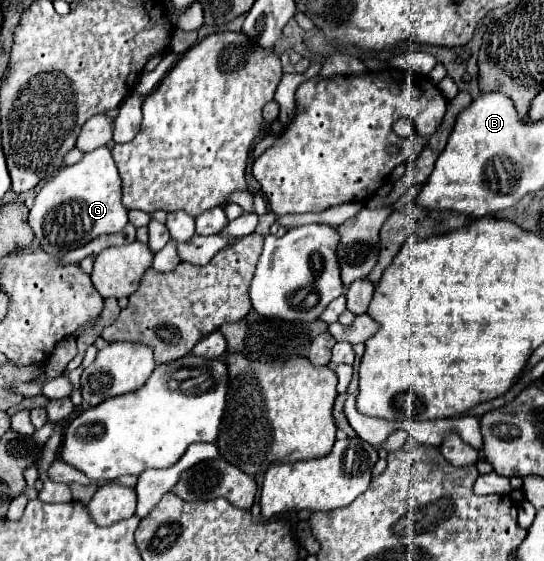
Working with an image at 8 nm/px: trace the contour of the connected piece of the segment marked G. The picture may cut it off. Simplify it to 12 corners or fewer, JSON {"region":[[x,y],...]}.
{"region":[[107,147],[47,180],[29,211],[49,255],[127,225]]}

